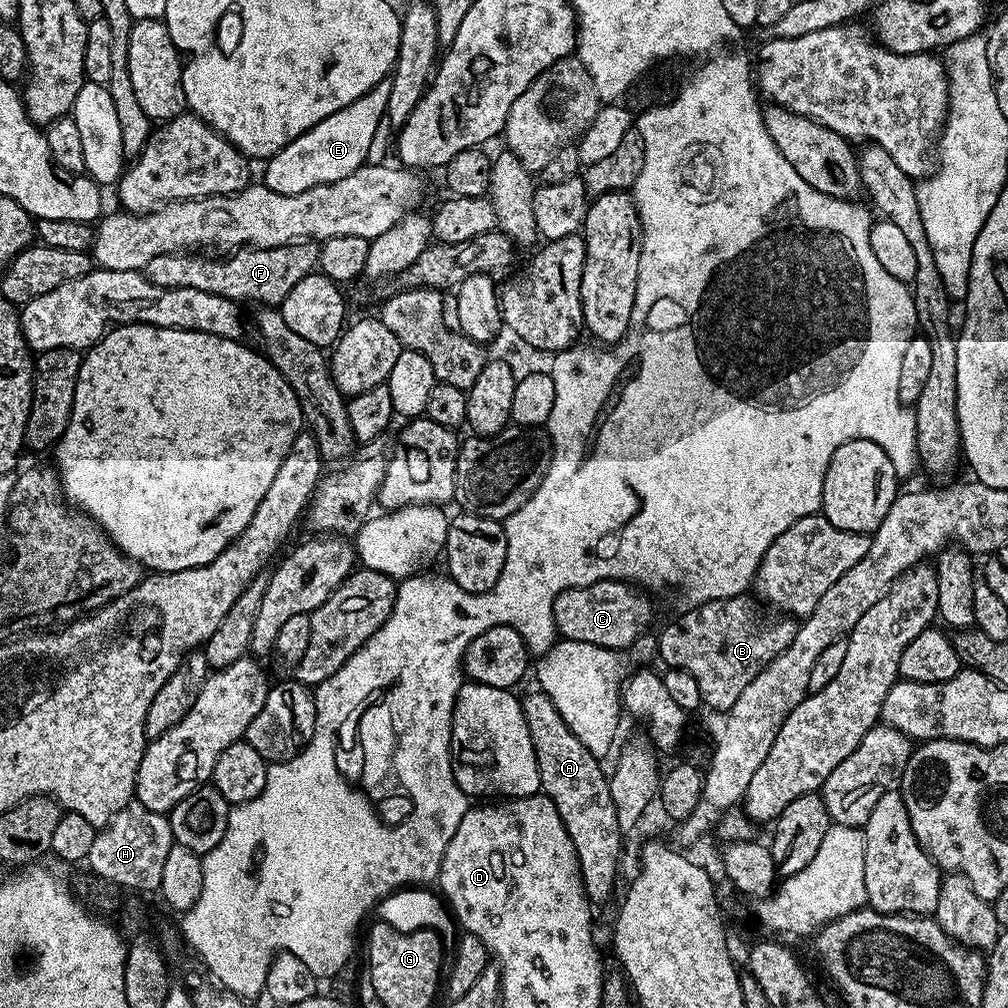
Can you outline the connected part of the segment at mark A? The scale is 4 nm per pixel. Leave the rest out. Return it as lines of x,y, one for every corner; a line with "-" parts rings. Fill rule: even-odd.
533,690
528,697
523,697
524,717
526,726
530,730
530,738
534,742
534,754
538,758
538,774
543,795
548,796
558,806
558,814
574,842
576,857
580,862
580,876
584,879
584,890
588,893
588,899
593,905
604,904
616,892
616,875
620,872
620,851
624,848
625,837
618,826
618,814
615,810
614,799
611,797
609,777
604,774
601,761
562,722
562,714
554,710
554,702
545,692

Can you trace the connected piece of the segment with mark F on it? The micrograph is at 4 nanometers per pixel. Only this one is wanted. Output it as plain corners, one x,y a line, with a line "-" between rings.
299,242
277,248
242,247
225,255
228,256
225,260
200,255
191,251
161,254
146,263
144,276
154,282
154,286
206,290
206,294
218,294
227,300
253,300
256,306
278,306
302,278
312,275
320,250
315,243

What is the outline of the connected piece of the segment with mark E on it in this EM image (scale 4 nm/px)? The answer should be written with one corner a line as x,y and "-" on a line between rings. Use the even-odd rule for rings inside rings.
387,79
372,87
362,98
355,99
342,110
335,111
317,126
302,133
278,154
269,157
266,174
262,177
263,183
274,192
290,195
350,176
367,163
370,146
378,138
380,124
383,125
387,115
389,96
390,84

